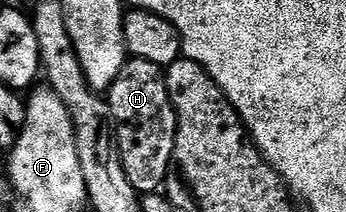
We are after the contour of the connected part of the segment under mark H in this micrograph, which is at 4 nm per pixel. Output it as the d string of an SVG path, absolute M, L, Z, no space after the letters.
M137 57L125 61L118 79L107 90L106 100L116 122L116 142L120 145L126 179L130 179L141 195L161 192L168 179L168 170L173 166L176 142L176 109L168 94L165 66Z

